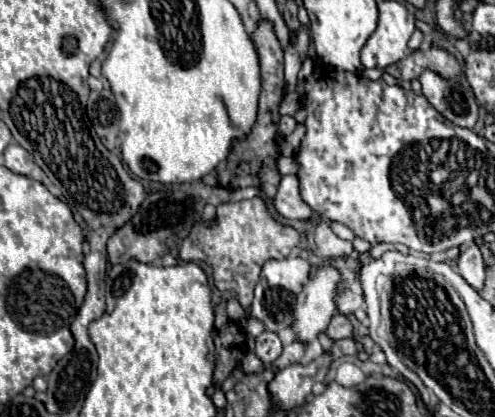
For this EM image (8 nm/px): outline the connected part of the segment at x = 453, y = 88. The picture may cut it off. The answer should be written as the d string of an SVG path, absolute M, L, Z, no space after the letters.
M423 73L419 77L427 101L453 125L473 129L477 123L477 101L463 75L447 81L437 73Z

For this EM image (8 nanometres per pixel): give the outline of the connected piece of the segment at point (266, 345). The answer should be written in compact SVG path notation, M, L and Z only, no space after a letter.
M263 331L257 337L257 347L255 347L255 355L263 361L263 363L273 363L283 351L283 345L277 337L277 333L271 331Z

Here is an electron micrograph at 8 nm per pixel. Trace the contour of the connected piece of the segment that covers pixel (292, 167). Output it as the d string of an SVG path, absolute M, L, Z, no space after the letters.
M279 157L279 163L277 163L277 167L279 167L279 171L281 171L281 175L289 175L289 173L297 173L297 169L299 169L299 165L295 163L295 159L293 157Z

